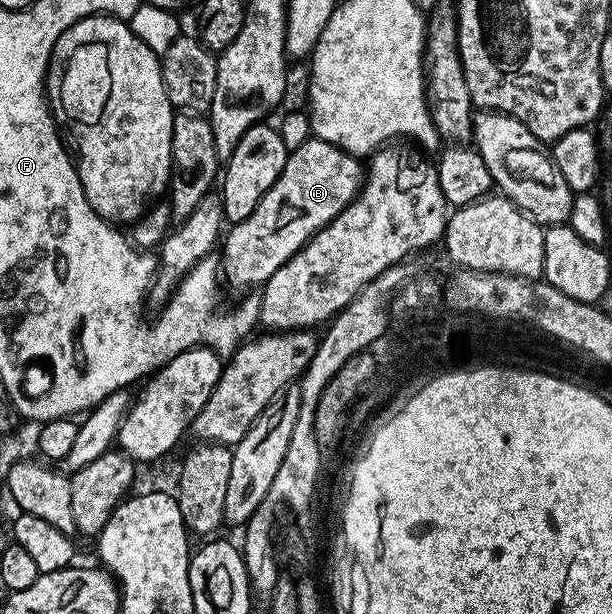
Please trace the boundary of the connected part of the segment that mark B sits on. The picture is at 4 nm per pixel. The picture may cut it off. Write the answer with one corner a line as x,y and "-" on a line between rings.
309,139
304,141
295,152
293,149
287,155
284,170
280,170
280,178
274,183
272,190
268,190
268,194
260,198
256,210
248,214
248,218
244,218
239,224
233,225
229,229
230,233
228,231
225,233
224,243
220,248
220,251
222,250
220,272
238,288
254,290
254,287
257,289
265,285
266,280
272,278
272,274
276,274
280,266
284,266
284,262
291,260
320,229
328,226
328,222
332,222
336,214
343,212
357,198
358,191
362,188
364,164
359,157
348,154
323,140

